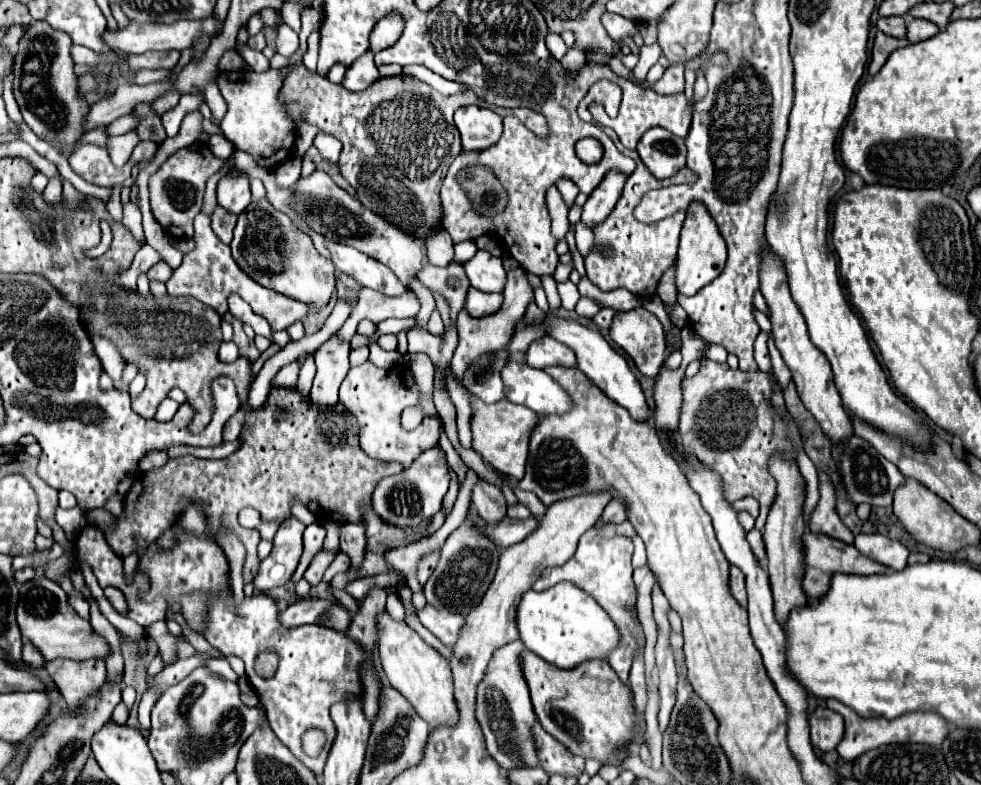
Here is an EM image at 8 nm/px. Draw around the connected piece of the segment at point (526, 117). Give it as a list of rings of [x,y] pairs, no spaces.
[[[501,108],[501,110],[511,110],[511,116],[517,116],[535,134],[541,134],[541,136],[547,134],[547,122],[543,114],[537,114],[529,108]]]

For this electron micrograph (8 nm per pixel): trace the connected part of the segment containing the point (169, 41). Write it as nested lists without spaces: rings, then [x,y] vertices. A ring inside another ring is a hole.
[[[211,14],[209,18],[203,20],[181,20],[169,26],[161,26],[161,24],[143,24],[143,26],[135,26],[135,22],[131,22],[127,28],[117,30],[117,32],[105,32],[105,42],[109,44],[109,48],[121,48],[125,54],[143,54],[147,50],[183,50],[183,48],[191,48],[193,42],[201,36],[213,36],[223,28],[223,22],[215,18],[215,14]]]

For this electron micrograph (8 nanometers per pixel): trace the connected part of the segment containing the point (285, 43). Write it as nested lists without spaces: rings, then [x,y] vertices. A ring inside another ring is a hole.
[[[281,24],[279,26],[279,36],[277,36],[277,52],[289,60],[295,54],[297,48],[299,48],[297,32],[293,32],[287,24]]]

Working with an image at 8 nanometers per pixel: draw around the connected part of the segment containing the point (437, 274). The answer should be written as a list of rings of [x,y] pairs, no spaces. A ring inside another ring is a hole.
[[[451,262],[447,268],[437,268],[427,264],[425,270],[417,272],[417,278],[429,288],[437,290],[445,296],[445,300],[451,306],[451,318],[457,318],[457,312],[463,308],[467,290],[469,290],[469,278],[463,270],[461,262]]]

